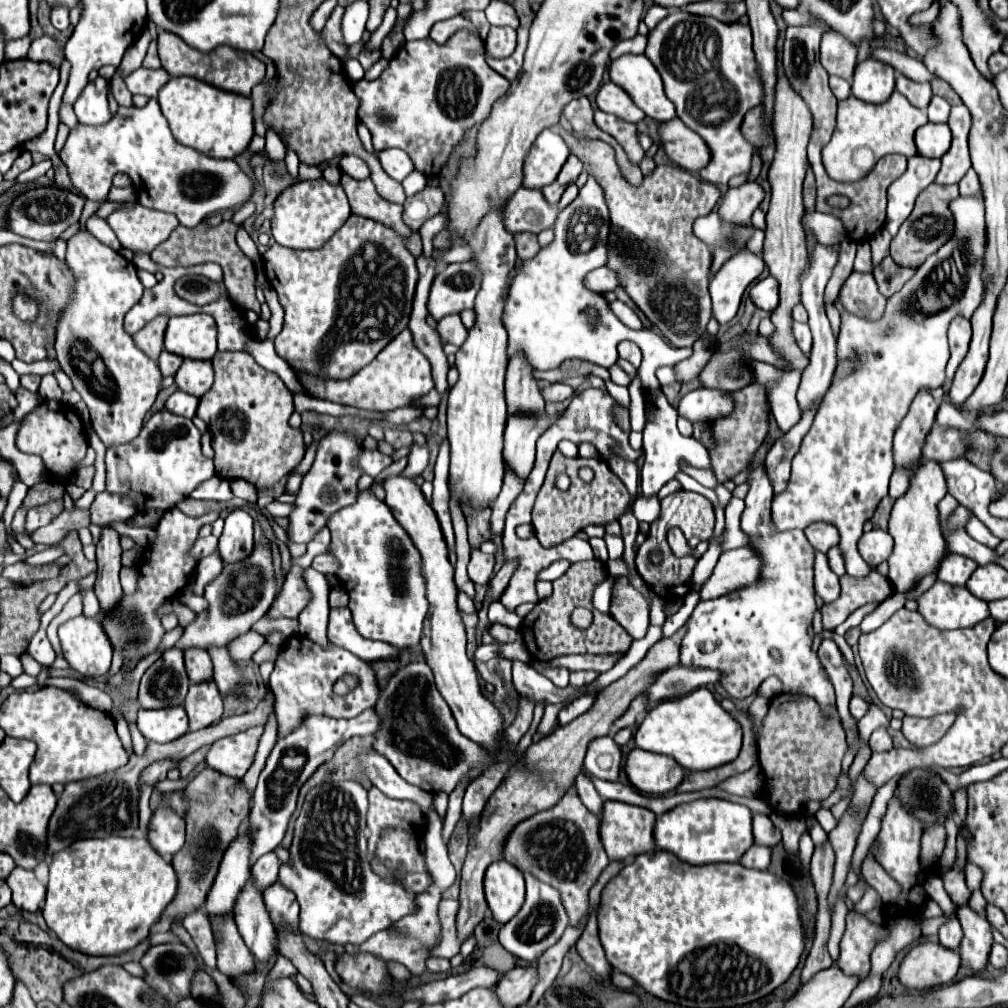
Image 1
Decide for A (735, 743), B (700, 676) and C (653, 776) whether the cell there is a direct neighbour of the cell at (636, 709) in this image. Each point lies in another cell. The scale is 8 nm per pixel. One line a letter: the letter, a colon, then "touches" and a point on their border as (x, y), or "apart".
A: touches (643, 717)
B: touches (647, 698)
C: apart

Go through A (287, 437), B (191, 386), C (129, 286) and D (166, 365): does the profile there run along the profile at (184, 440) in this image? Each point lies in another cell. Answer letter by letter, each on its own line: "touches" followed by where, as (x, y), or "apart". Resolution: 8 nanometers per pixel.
A: touches (213, 465)
B: apart
C: touches (131, 439)
D: apart

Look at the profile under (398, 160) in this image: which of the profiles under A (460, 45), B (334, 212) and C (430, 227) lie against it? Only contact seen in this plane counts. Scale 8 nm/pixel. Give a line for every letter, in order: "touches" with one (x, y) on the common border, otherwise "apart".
A: touches (401, 150)
B: apart
C: apart

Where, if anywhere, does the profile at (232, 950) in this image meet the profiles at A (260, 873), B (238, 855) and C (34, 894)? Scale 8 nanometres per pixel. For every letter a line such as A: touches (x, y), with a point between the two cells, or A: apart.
A: apart
B: touches (219, 916)
C: apart

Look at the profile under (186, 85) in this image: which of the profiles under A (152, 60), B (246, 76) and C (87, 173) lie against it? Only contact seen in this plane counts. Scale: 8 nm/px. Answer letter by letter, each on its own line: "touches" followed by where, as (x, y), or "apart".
A: apart
B: touches (211, 85)
C: touches (184, 144)

